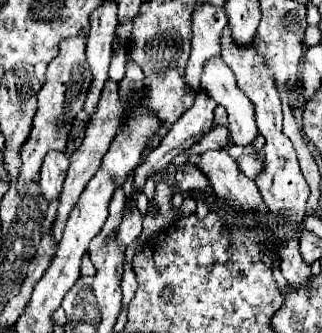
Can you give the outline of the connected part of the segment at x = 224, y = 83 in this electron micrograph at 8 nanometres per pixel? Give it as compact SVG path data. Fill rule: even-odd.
M214 58L204 66L202 88L210 94L210 98L228 110L230 140L236 146L250 146L258 136L254 106L236 86L236 78L222 58Z

